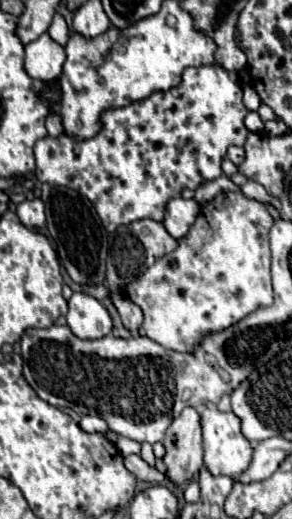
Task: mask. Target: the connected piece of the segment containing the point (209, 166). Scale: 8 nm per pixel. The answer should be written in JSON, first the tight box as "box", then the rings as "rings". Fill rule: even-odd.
{"box":[36,67,248,231],"rings":[[[190,67],[184,71],[180,87],[156,91],[142,101],[132,101],[126,107],[108,109],[100,115],[102,129],[90,139],[76,139],[68,133],[44,137],[36,143],[36,179],[50,185],[62,185],[80,191],[88,197],[100,215],[106,231],[132,223],[132,215],[146,215],[154,221],[164,221],[170,199],[180,197],[184,189],[198,189],[204,181],[222,177],[222,161],[230,145],[244,145],[248,129],[244,117],[248,109],[242,101],[242,87],[222,67]]]}

